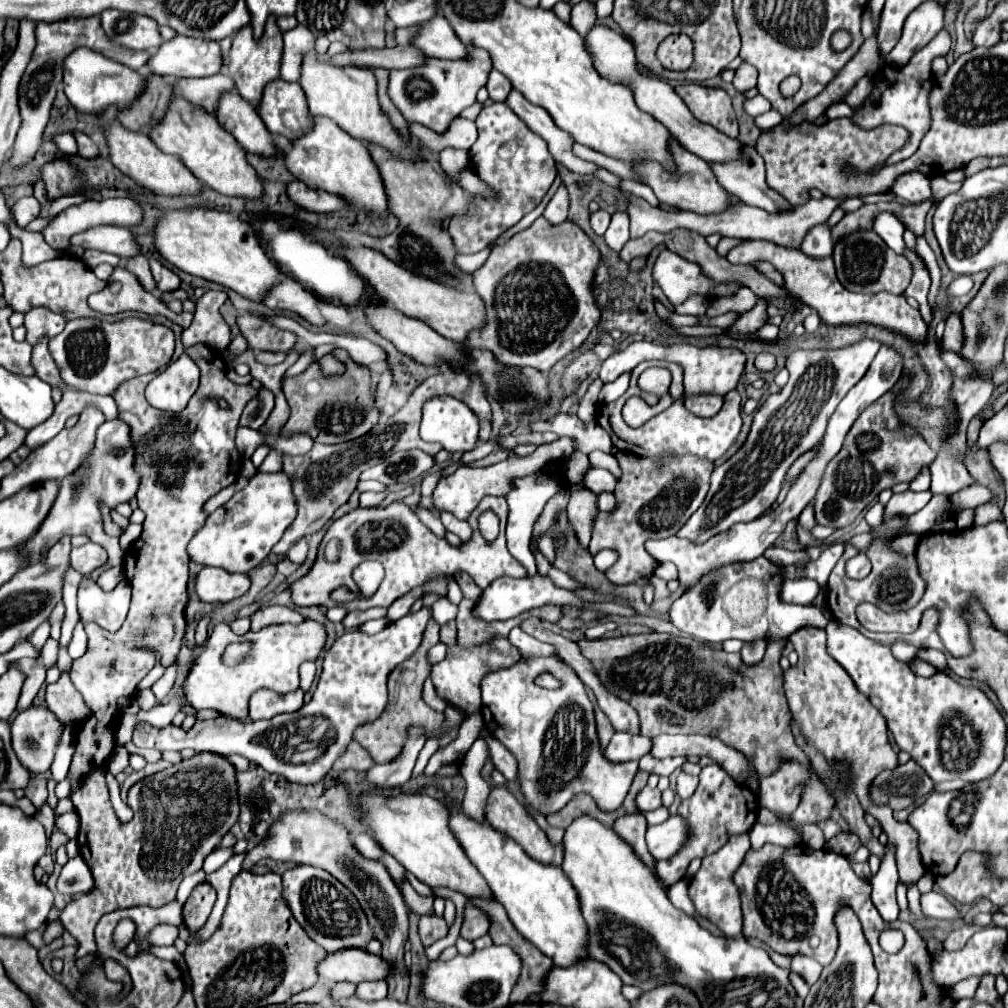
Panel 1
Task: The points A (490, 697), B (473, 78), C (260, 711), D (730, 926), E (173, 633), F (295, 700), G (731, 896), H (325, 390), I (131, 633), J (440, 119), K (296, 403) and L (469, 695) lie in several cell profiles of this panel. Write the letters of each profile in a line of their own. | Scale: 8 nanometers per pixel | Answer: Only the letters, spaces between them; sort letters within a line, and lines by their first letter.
A
B J
C F
D G
E I
H K
L

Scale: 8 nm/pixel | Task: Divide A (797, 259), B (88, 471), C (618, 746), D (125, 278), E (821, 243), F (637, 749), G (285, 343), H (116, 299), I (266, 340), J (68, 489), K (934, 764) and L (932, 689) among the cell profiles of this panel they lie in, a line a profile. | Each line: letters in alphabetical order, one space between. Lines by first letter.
A
B J
C F
D H
E
G I
K L

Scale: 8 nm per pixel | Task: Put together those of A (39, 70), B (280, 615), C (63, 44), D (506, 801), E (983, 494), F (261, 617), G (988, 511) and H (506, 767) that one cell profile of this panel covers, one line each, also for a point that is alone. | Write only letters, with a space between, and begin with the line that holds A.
A C
B F
D
E
G
H

